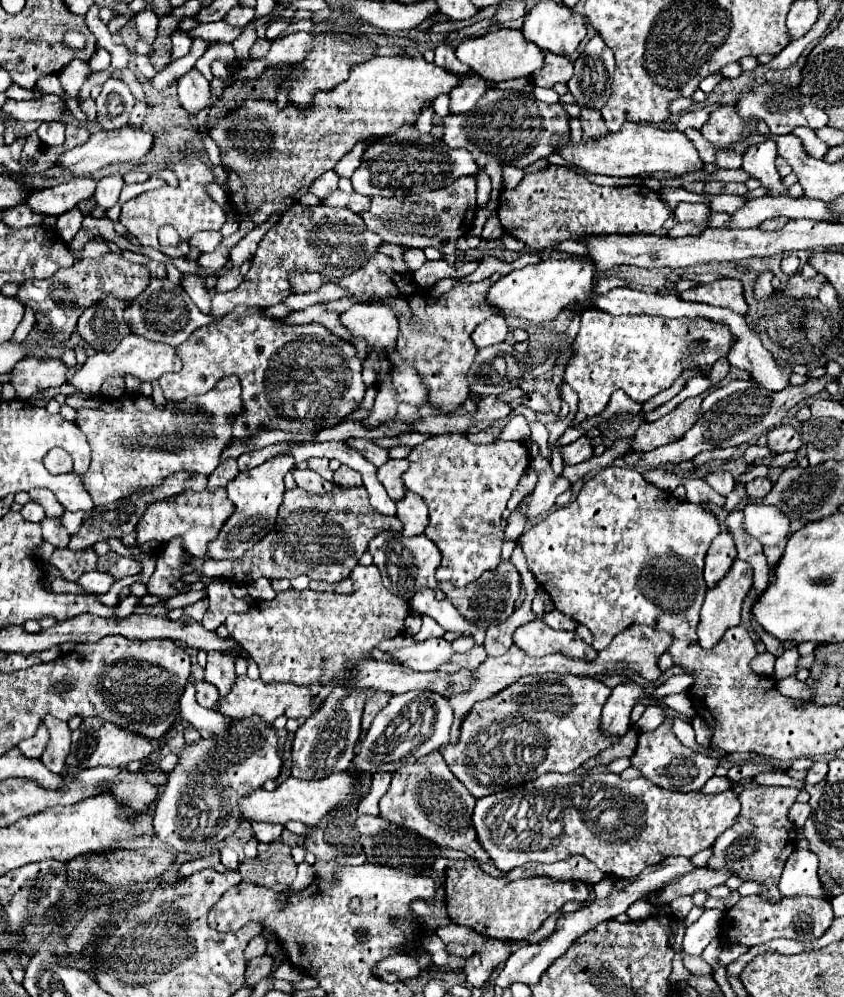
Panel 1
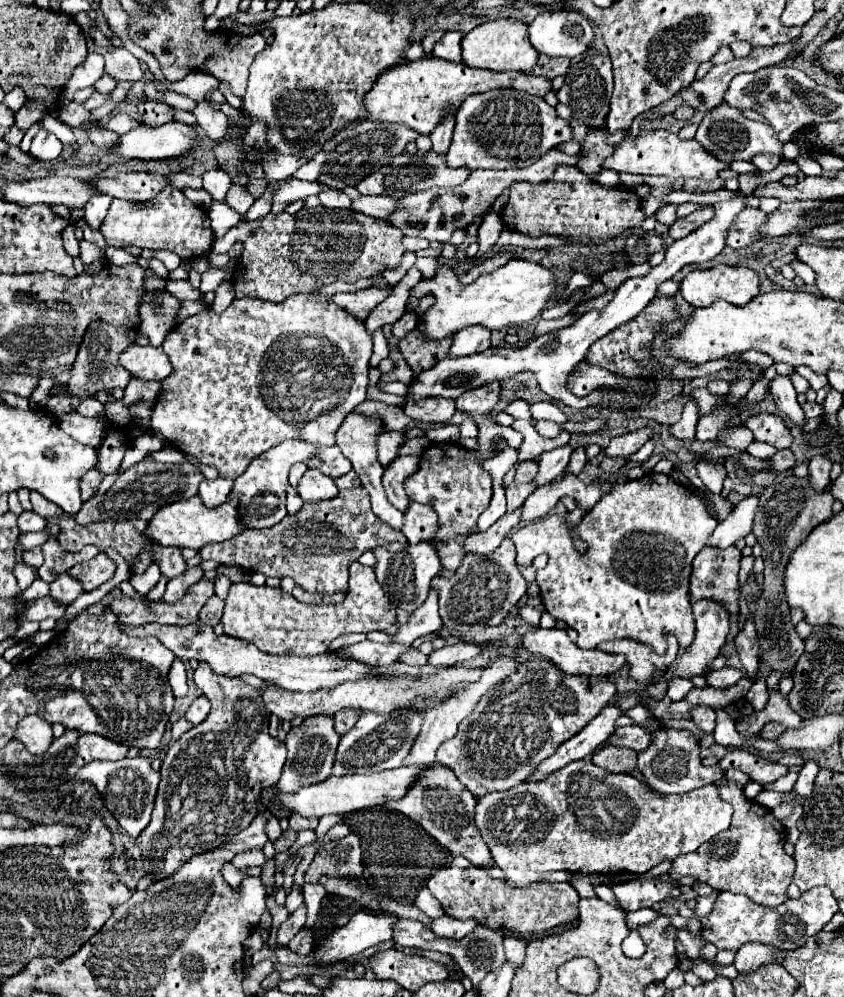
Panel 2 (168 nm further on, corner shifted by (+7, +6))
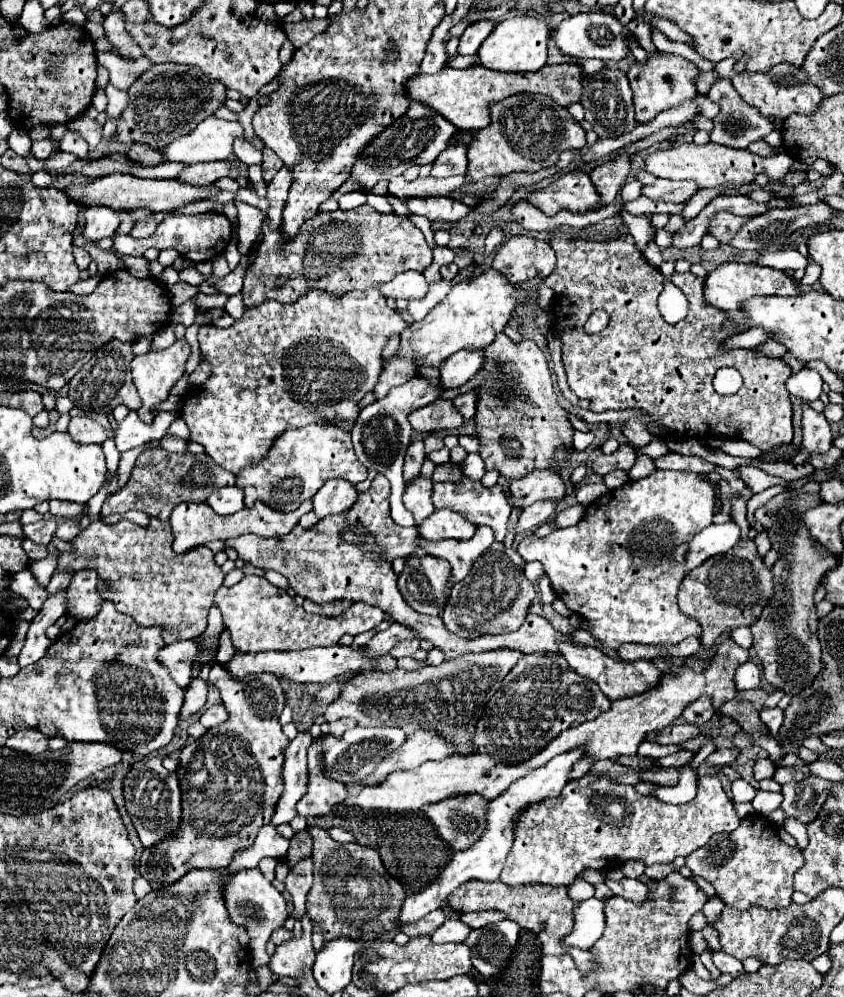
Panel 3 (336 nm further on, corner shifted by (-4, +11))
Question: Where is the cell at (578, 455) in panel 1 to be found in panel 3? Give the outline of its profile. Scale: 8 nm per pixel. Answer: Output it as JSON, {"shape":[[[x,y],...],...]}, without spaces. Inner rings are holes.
{"shape":[[[553,470],[531,472],[521,480],[509,482],[509,500],[515,508],[527,508],[539,500],[559,500],[563,492],[563,478]]]}

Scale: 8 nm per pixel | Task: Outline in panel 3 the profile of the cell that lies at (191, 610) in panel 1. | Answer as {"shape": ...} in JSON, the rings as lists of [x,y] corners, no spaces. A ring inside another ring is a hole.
{"shape":[[[151,518],[151,526],[143,528],[131,520],[117,524],[91,522],[71,540],[71,552],[59,552],[57,570],[79,572],[91,568],[99,576],[99,596],[115,604],[119,612],[135,618],[141,626],[161,626],[163,642],[195,640],[207,628],[207,614],[217,588],[225,574],[213,560],[207,546],[193,548],[185,554],[171,550],[171,526]]]}

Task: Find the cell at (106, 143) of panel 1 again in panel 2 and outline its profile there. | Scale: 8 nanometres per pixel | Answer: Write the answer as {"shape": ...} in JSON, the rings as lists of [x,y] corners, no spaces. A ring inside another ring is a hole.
{"shape":[[[166,123],[160,127],[140,125],[128,133],[122,133],[118,137],[118,143],[112,147],[112,153],[122,159],[168,159],[190,151],[192,137],[194,137],[194,131],[184,123]]]}

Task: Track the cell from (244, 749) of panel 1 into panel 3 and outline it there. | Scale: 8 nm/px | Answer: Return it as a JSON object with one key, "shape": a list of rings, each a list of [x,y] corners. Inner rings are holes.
{"shape":[[[211,664],[209,682],[221,690],[223,704],[225,708],[229,708],[229,720],[217,728],[207,730],[201,740],[195,740],[181,750],[181,764],[177,770],[183,794],[181,828],[173,838],[167,838],[163,844],[157,844],[153,848],[145,848],[145,852],[141,854],[141,876],[145,876],[155,890],[177,882],[193,868],[227,868],[235,852],[249,848],[257,832],[271,822],[275,804],[283,792],[281,768],[283,752],[289,744],[289,738],[283,734],[279,724],[279,714],[285,702],[279,680],[271,674],[255,674],[247,676],[245,680],[235,680],[223,666]]]}

